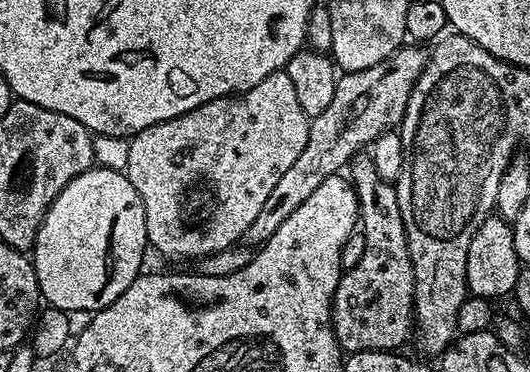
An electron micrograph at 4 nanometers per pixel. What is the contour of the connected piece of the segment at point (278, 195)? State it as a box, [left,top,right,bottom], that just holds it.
[242,44,428,248]

